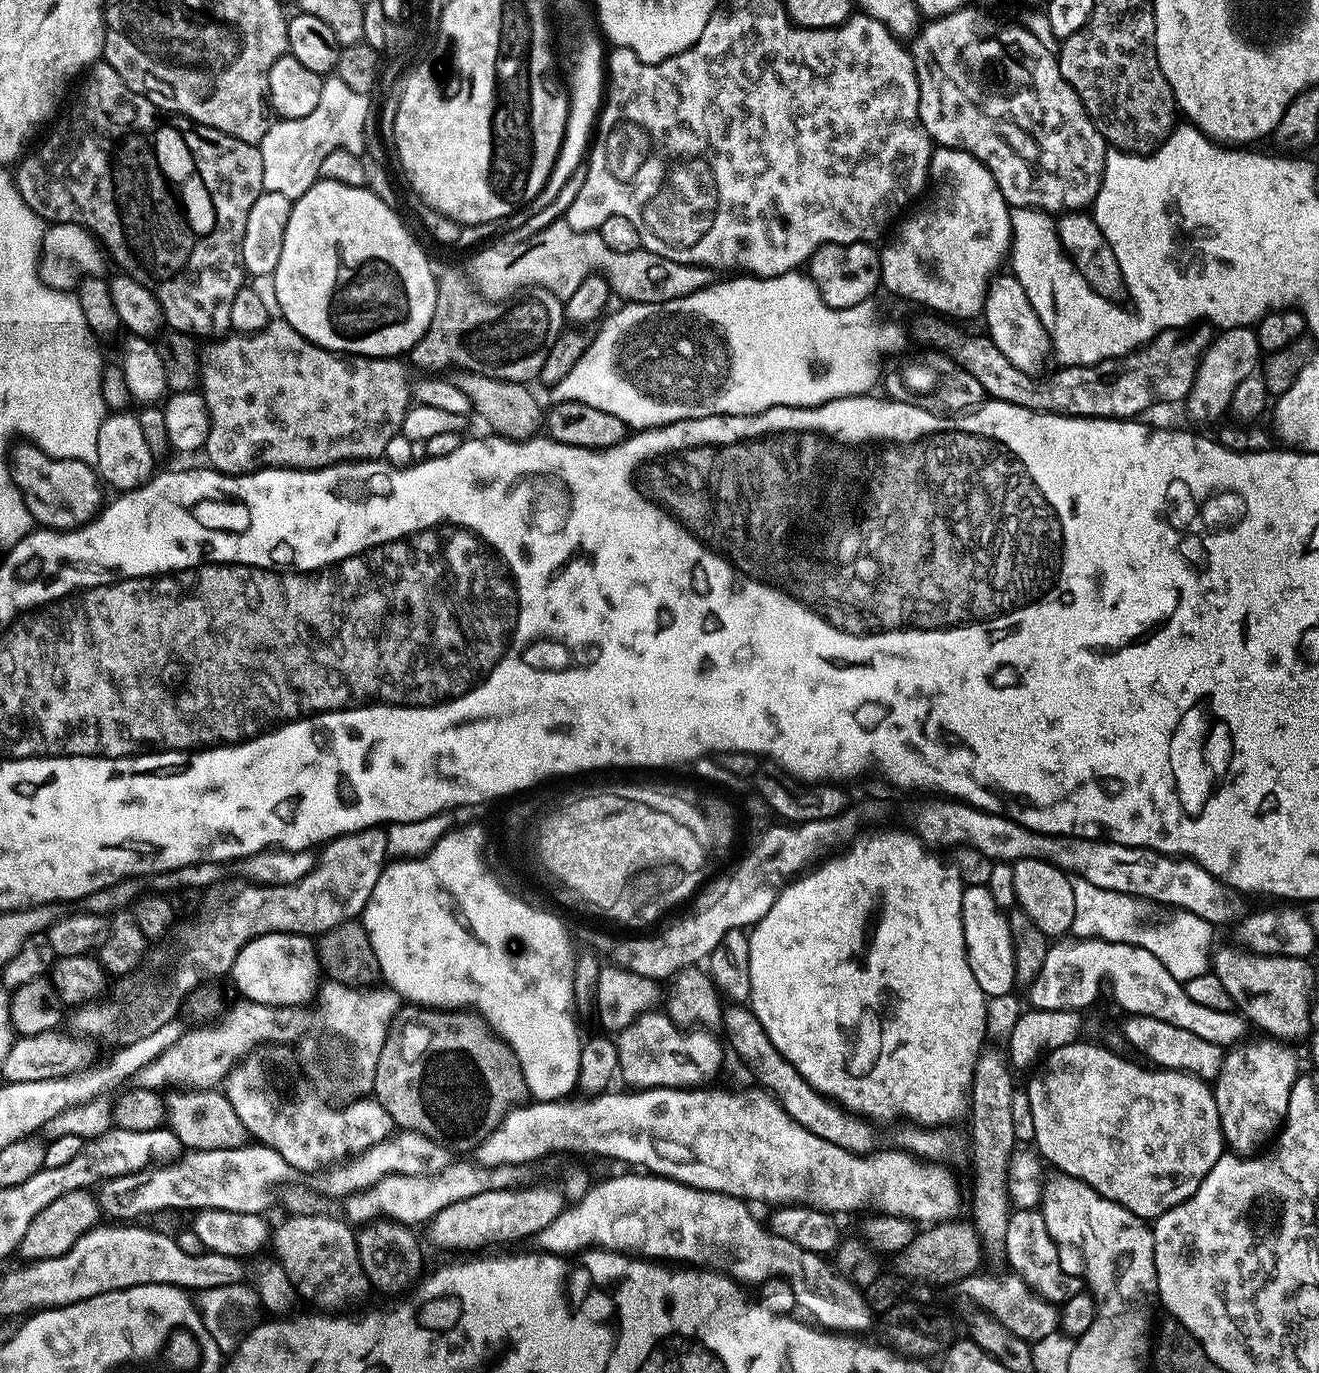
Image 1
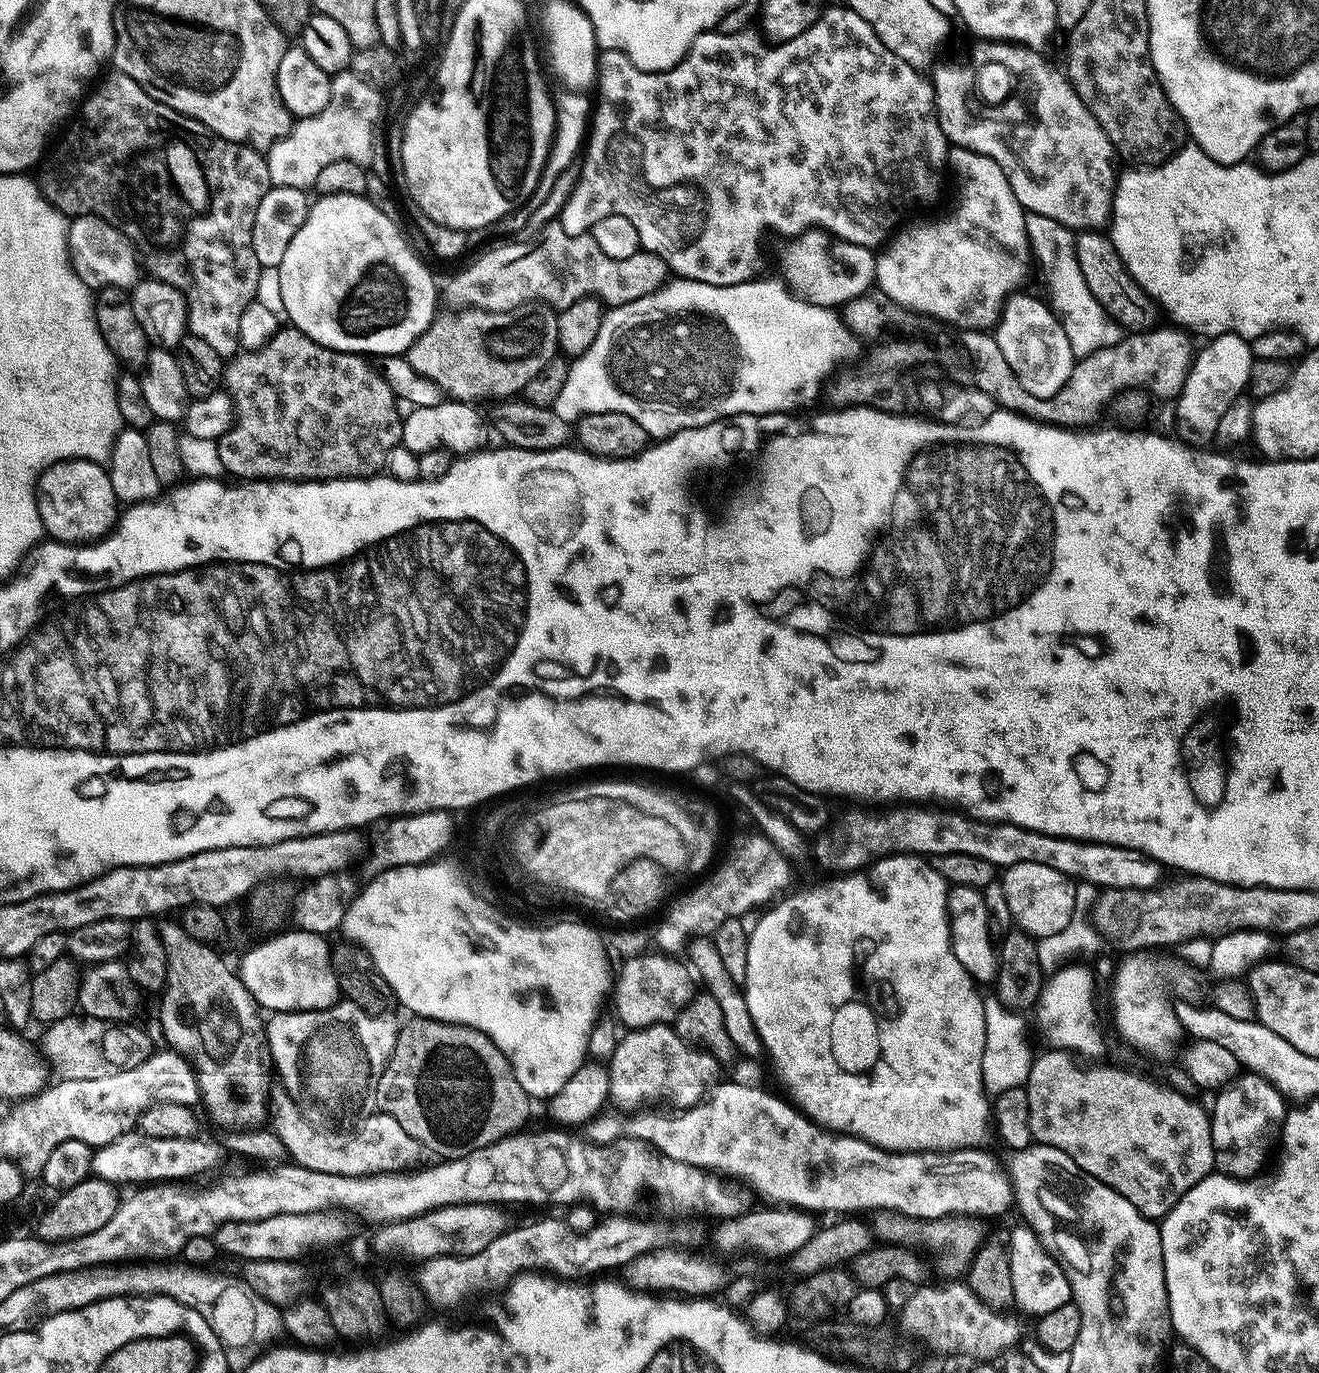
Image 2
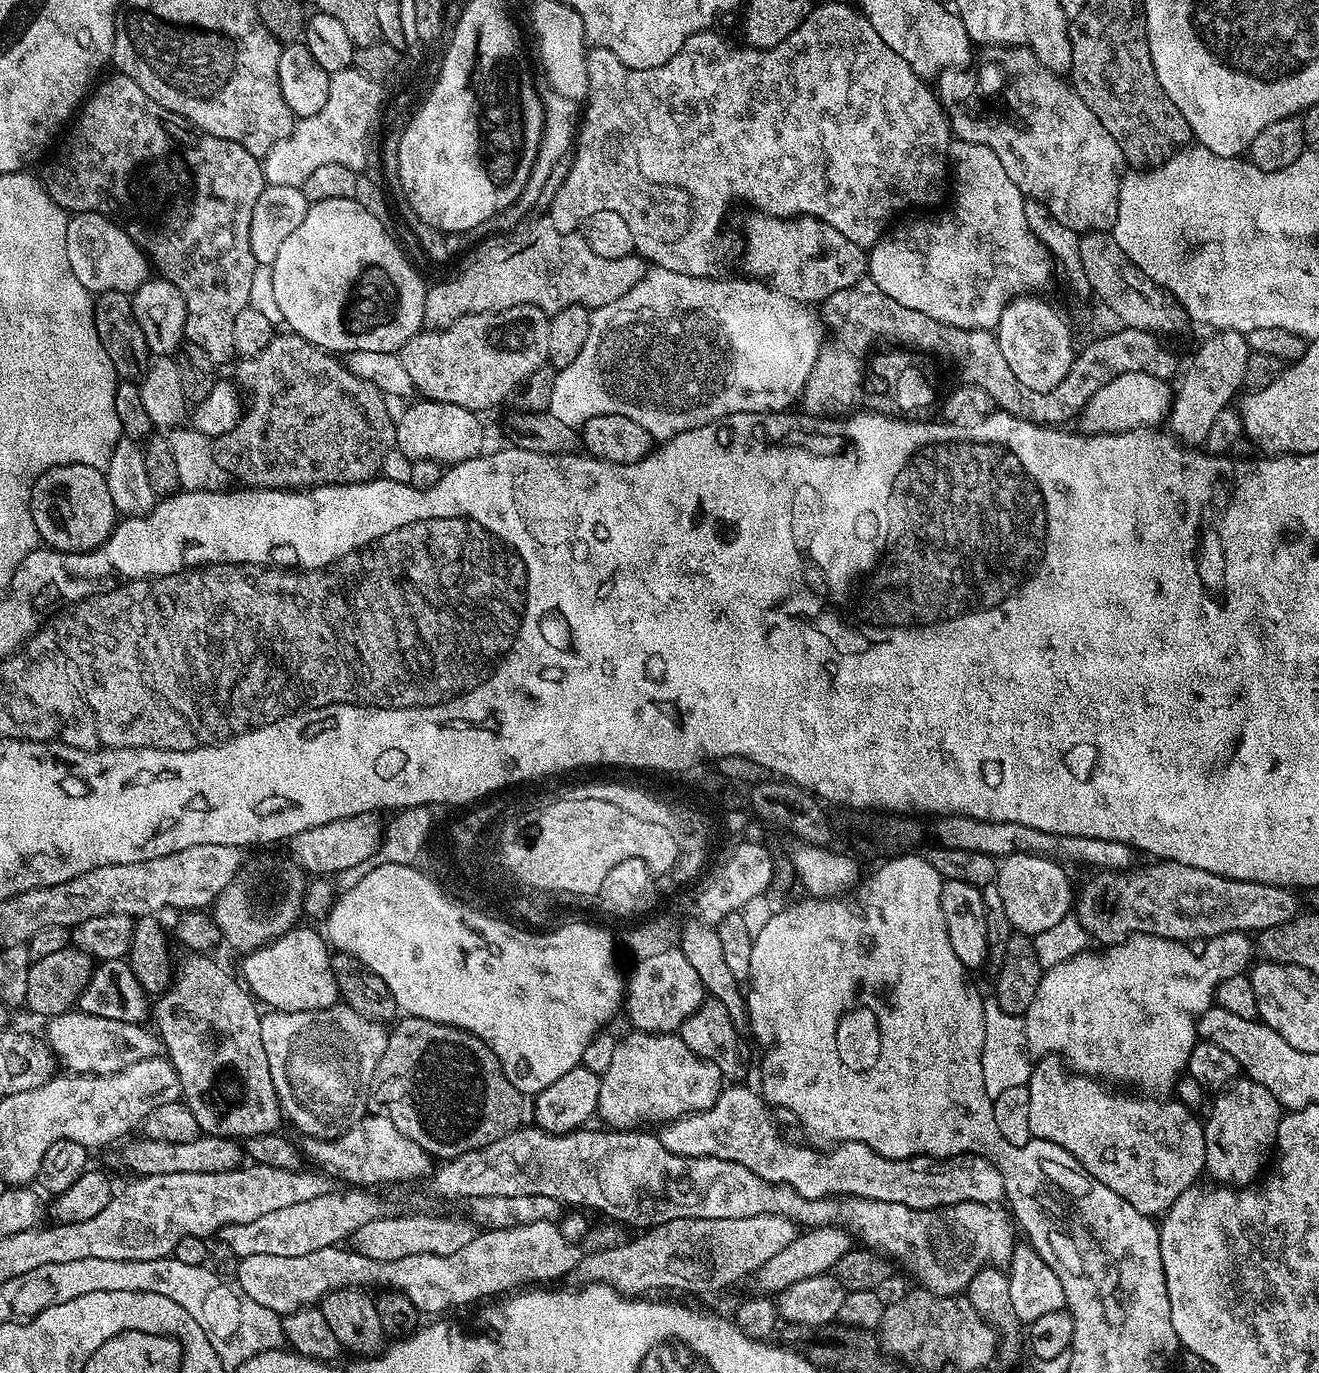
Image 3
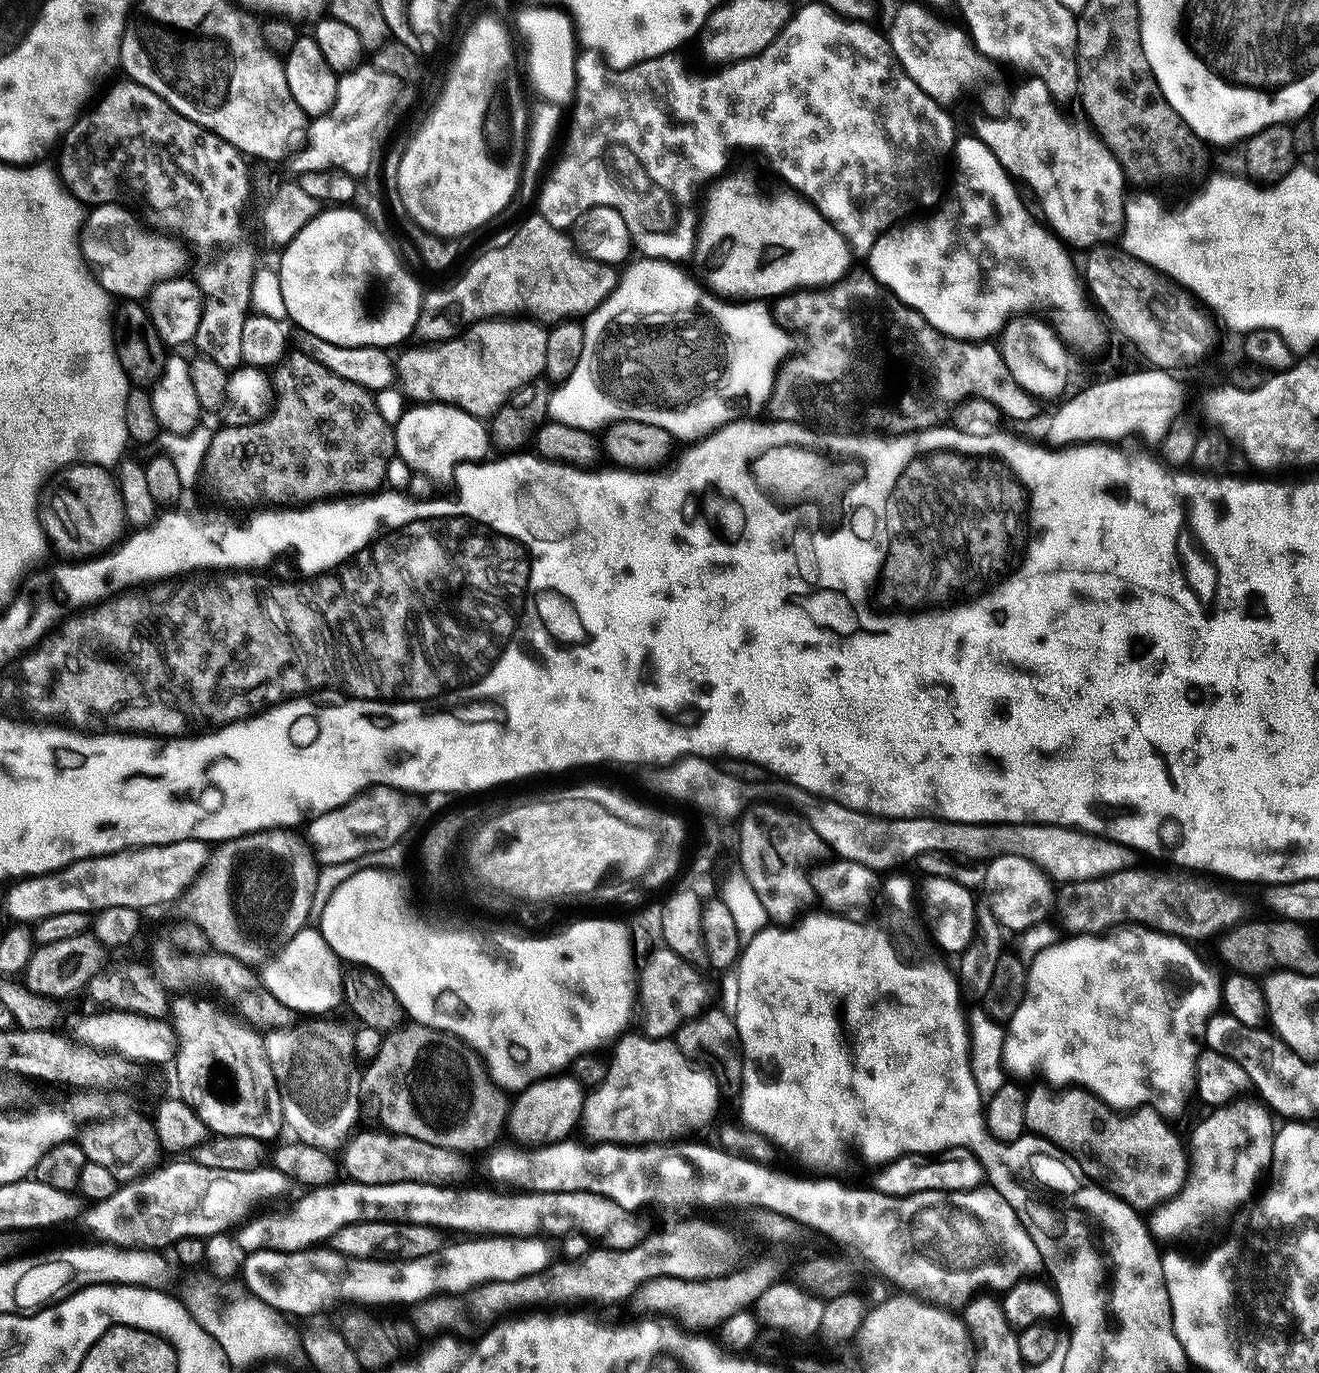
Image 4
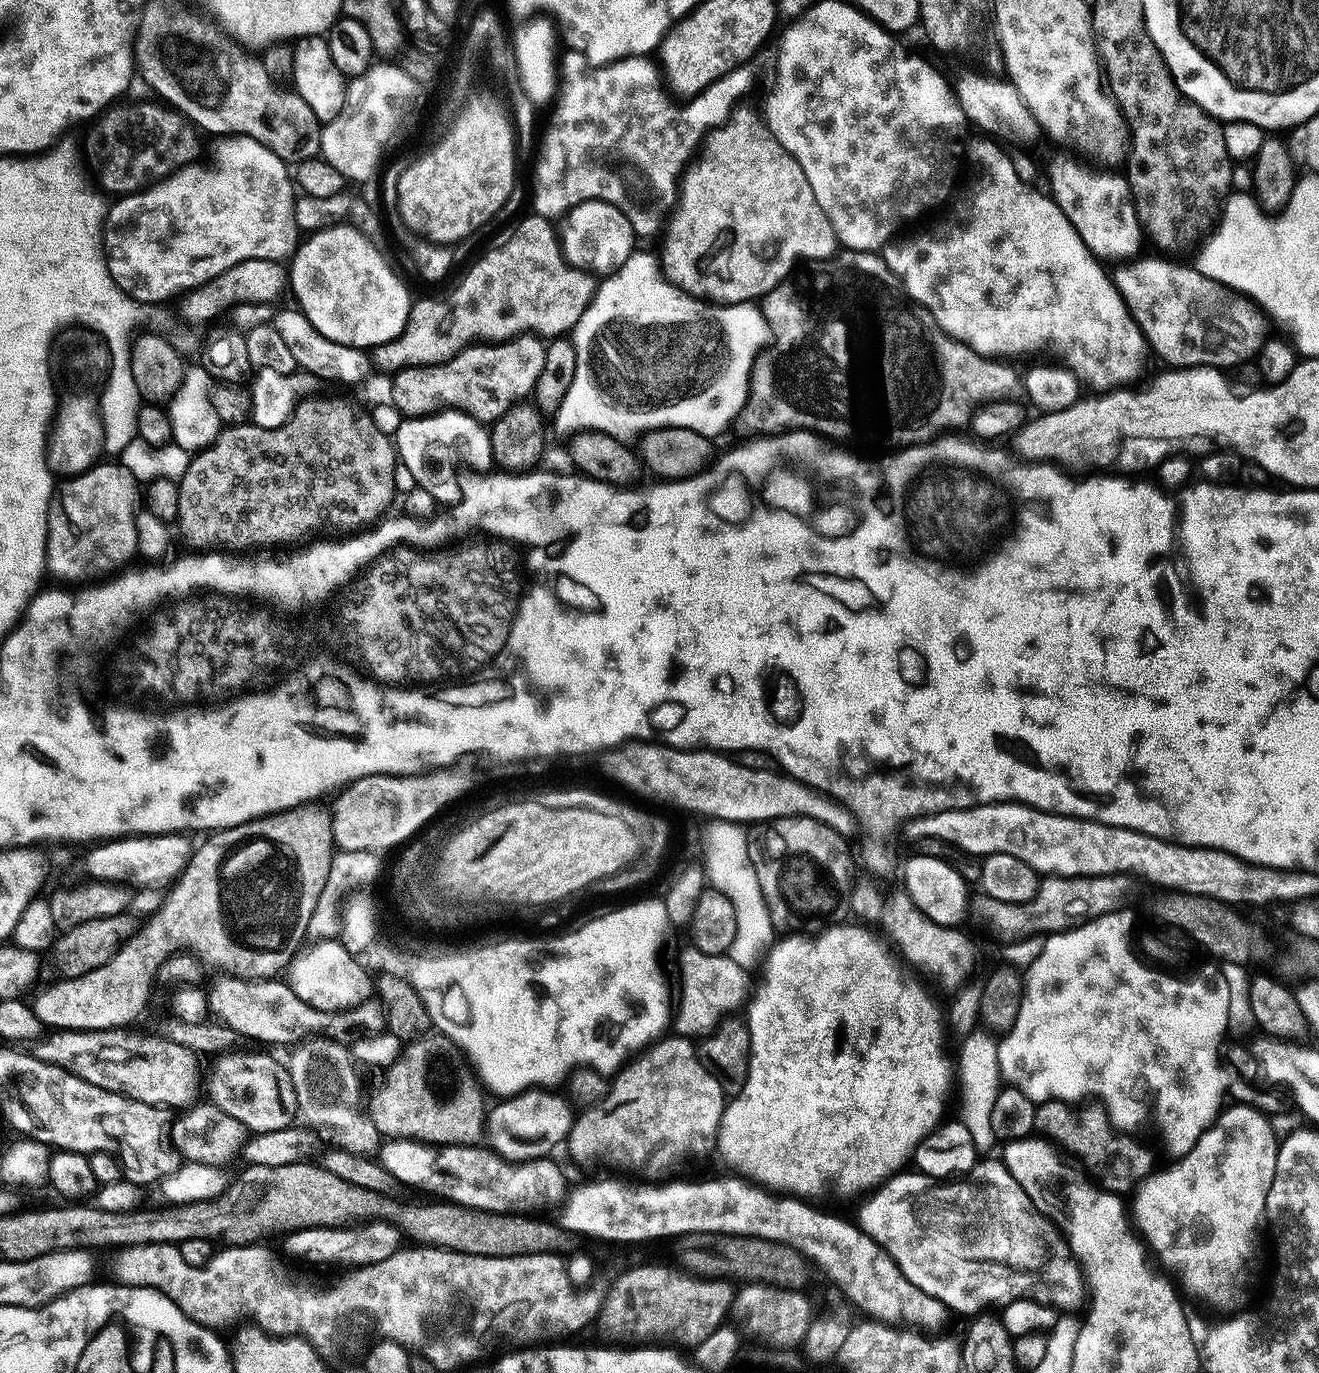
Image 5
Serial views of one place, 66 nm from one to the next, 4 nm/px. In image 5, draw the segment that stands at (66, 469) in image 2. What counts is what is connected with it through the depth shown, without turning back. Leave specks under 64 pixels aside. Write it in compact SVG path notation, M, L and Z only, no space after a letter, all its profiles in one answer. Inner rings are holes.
M97 462L78 476L67 477L59 485L48 505L48 554L46 568L49 573L61 576L64 582L88 582L93 578L104 578L129 563L132 555L137 555L136 547L136 487L138 481L134 474L121 467L119 463Z

